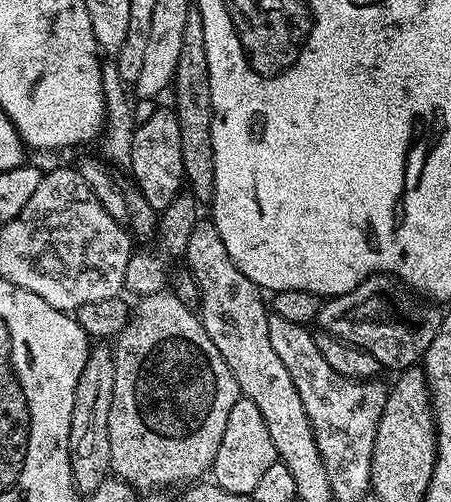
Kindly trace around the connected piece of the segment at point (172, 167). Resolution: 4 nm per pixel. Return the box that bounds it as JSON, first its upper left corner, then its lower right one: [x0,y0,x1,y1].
[131,108,186,211]

